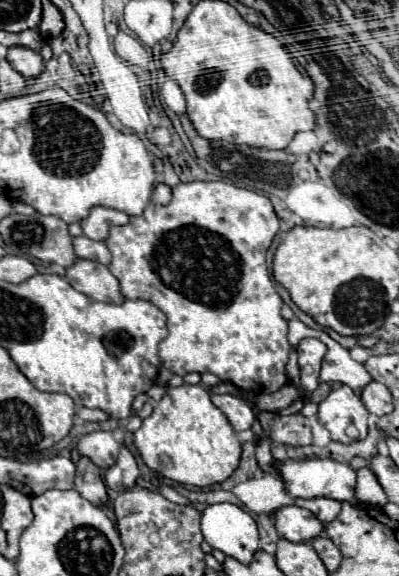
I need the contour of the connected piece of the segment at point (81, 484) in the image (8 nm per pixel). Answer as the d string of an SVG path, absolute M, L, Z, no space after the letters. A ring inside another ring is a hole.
M81 457L77 463L77 475L75 475L75 489L77 493L87 499L89 503L103 507L107 503L107 487L101 475L101 469L91 465L87 457Z

